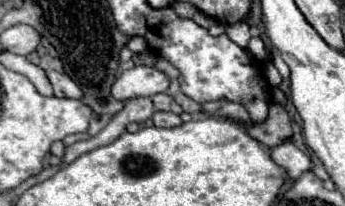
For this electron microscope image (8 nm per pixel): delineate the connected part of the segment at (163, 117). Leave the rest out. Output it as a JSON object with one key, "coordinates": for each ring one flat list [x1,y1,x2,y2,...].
{"coordinates":[[155,112,153,114,153,124,159,128,175,128,181,124,181,118,173,112]]}

